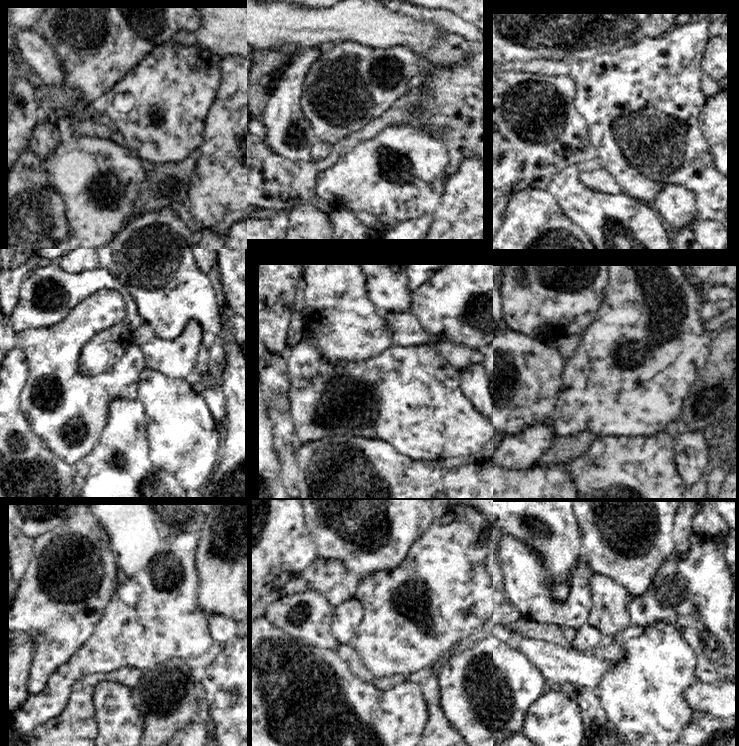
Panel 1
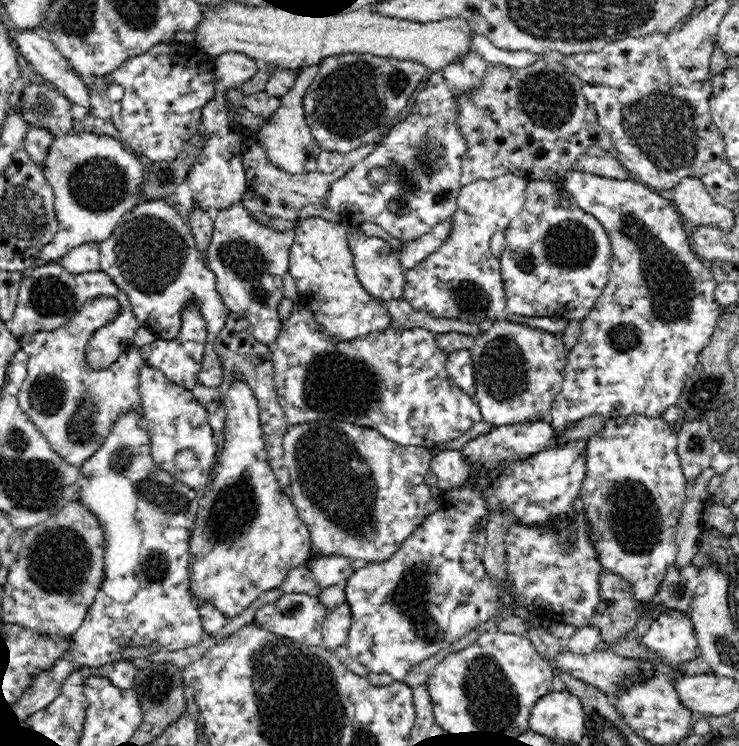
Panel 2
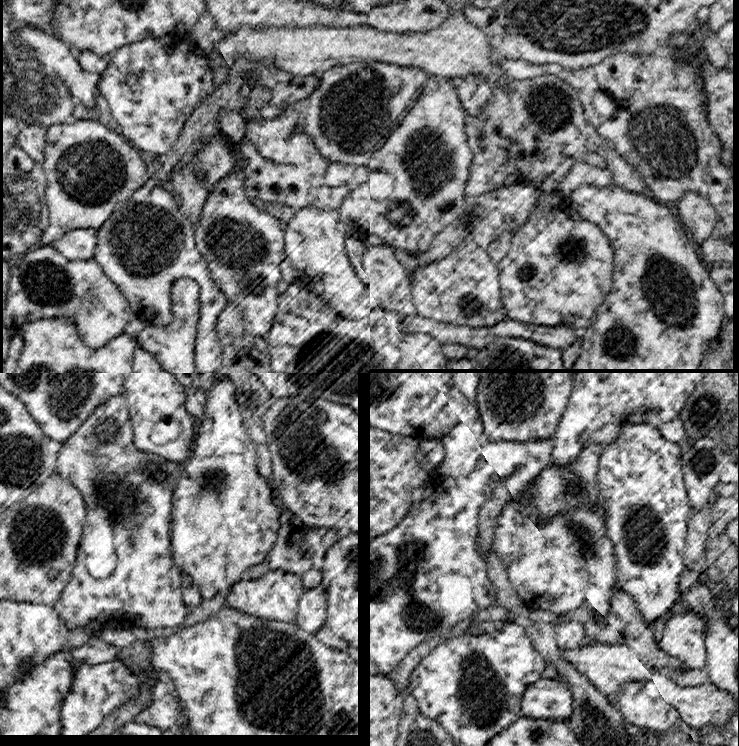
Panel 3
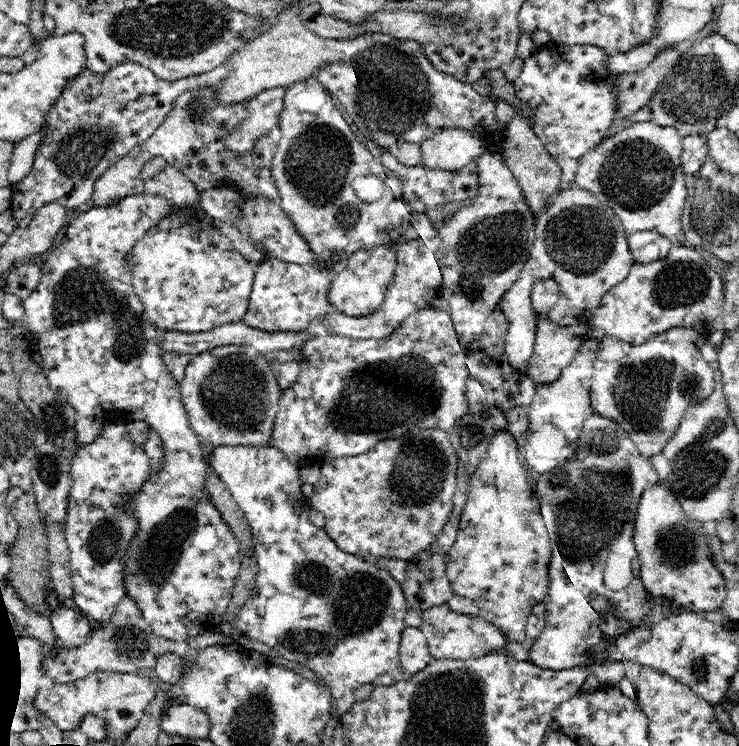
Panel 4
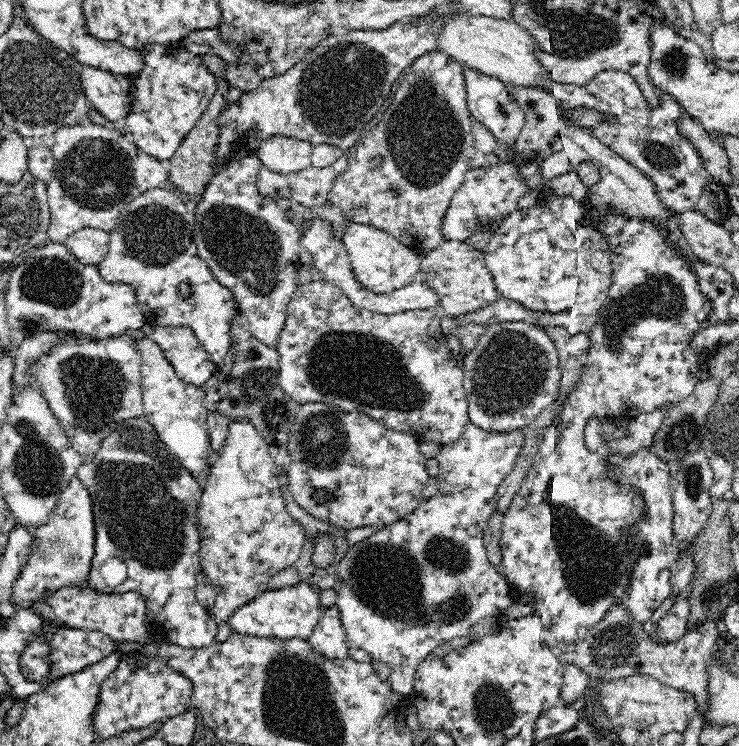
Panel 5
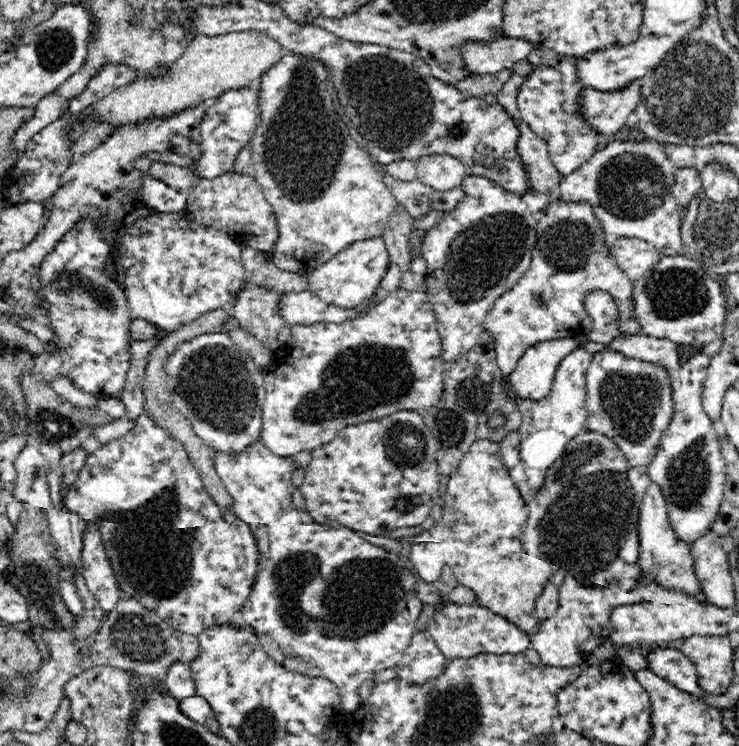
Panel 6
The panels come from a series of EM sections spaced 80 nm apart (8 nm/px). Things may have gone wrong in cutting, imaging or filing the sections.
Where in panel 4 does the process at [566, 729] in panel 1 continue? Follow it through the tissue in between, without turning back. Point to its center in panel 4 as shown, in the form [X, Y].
[182, 719]

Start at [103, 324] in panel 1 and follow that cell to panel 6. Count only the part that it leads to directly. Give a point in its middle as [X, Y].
[629, 400]

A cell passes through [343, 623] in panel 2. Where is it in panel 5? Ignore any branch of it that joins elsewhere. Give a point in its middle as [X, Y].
[327, 638]

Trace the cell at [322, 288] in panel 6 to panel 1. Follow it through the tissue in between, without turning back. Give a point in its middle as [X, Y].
[386, 283]

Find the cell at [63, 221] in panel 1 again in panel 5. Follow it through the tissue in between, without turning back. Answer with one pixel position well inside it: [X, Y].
[16, 221]

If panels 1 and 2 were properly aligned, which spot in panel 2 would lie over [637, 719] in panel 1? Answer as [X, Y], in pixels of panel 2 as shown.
[642, 715]

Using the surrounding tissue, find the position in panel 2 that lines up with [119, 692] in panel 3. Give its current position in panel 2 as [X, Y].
[139, 716]

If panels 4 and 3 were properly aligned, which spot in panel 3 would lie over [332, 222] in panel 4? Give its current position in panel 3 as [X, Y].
[413, 219]

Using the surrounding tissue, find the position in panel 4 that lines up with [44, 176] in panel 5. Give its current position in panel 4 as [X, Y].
[689, 178]

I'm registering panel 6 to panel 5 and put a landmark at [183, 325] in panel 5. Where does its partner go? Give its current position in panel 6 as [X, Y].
[543, 336]

